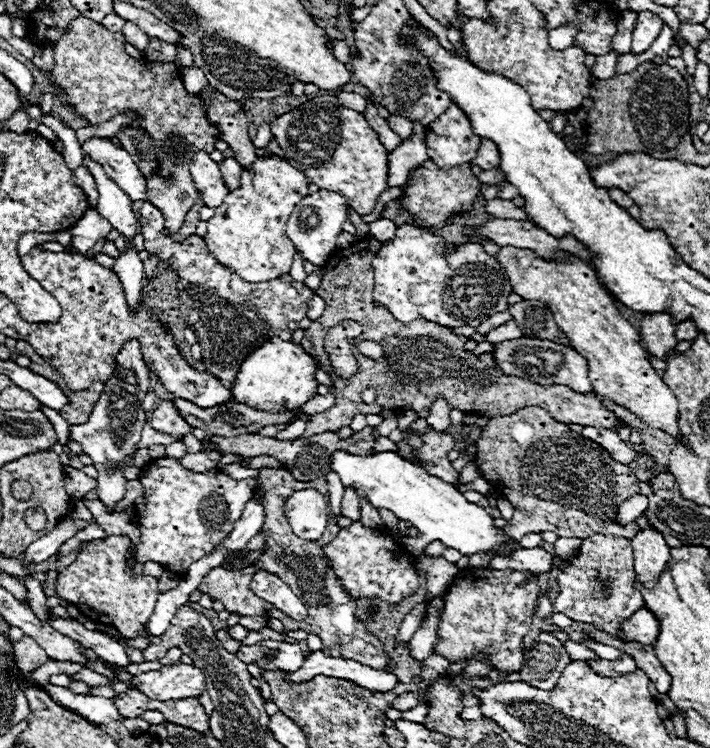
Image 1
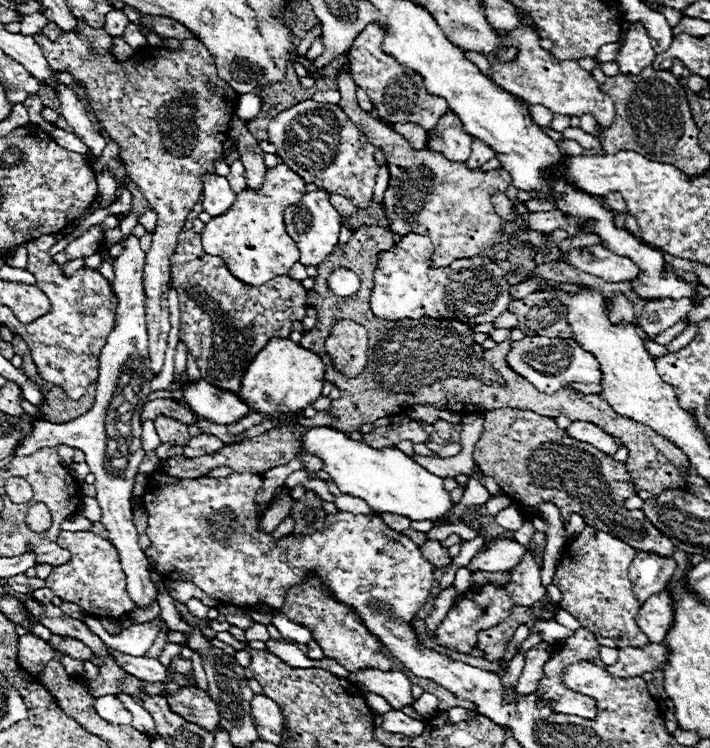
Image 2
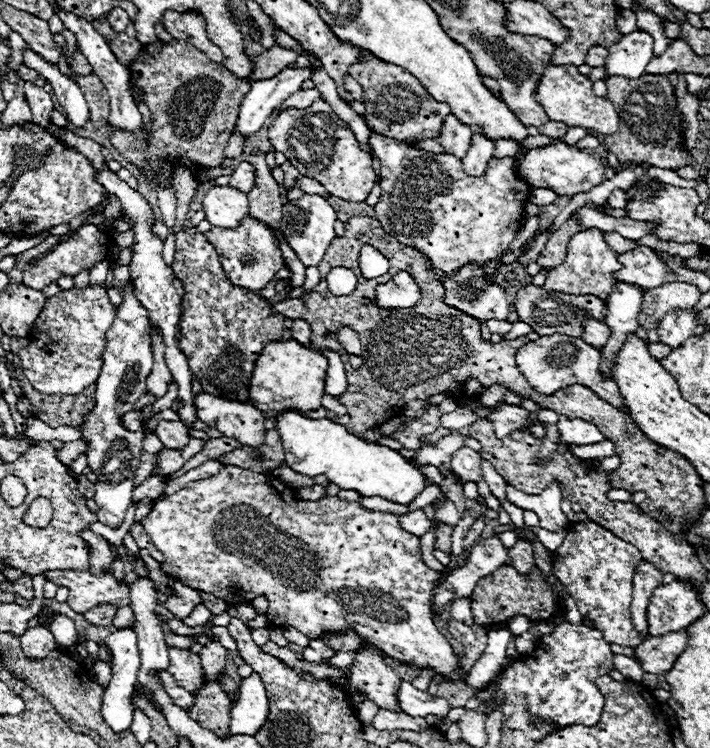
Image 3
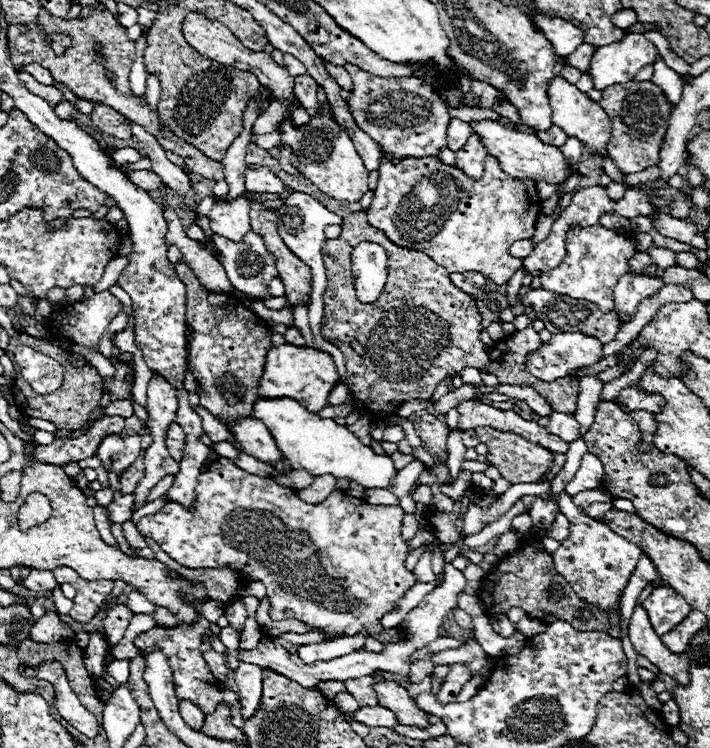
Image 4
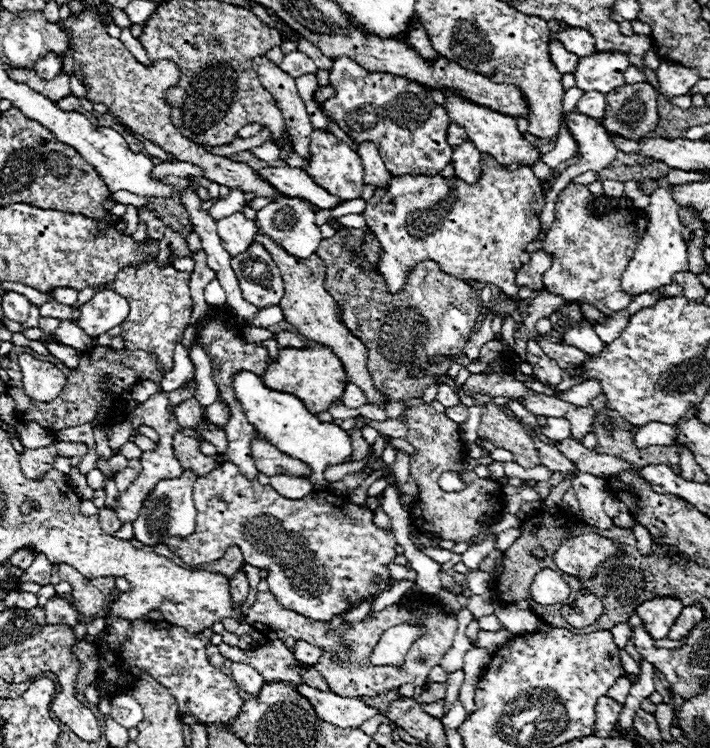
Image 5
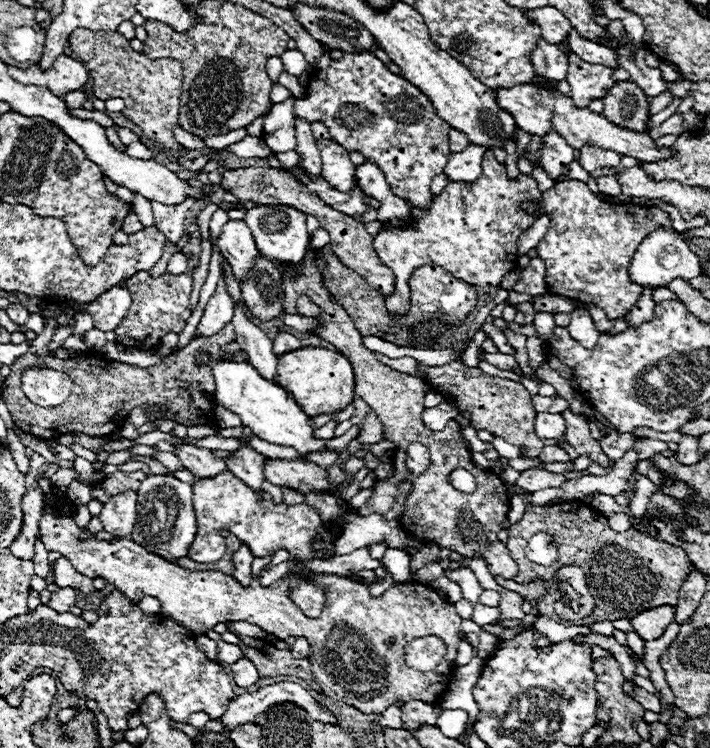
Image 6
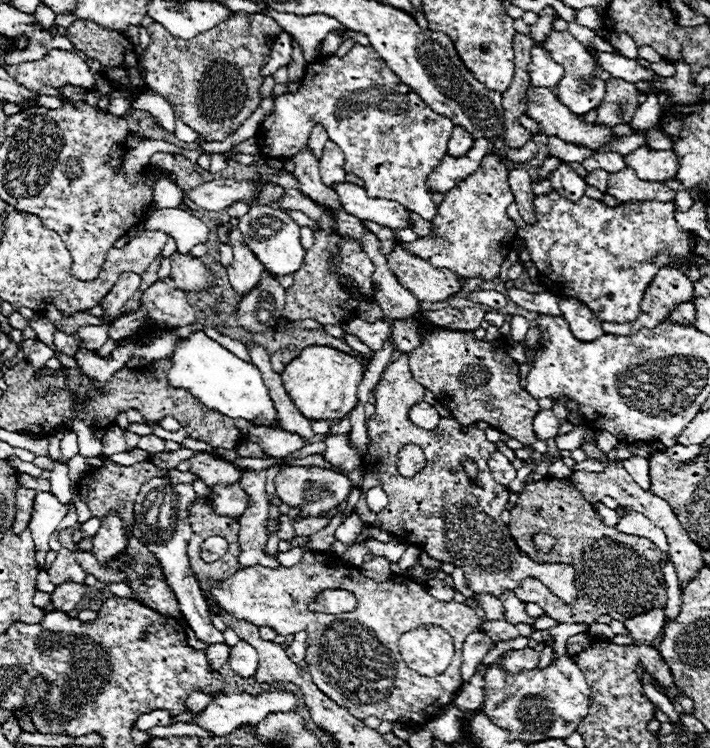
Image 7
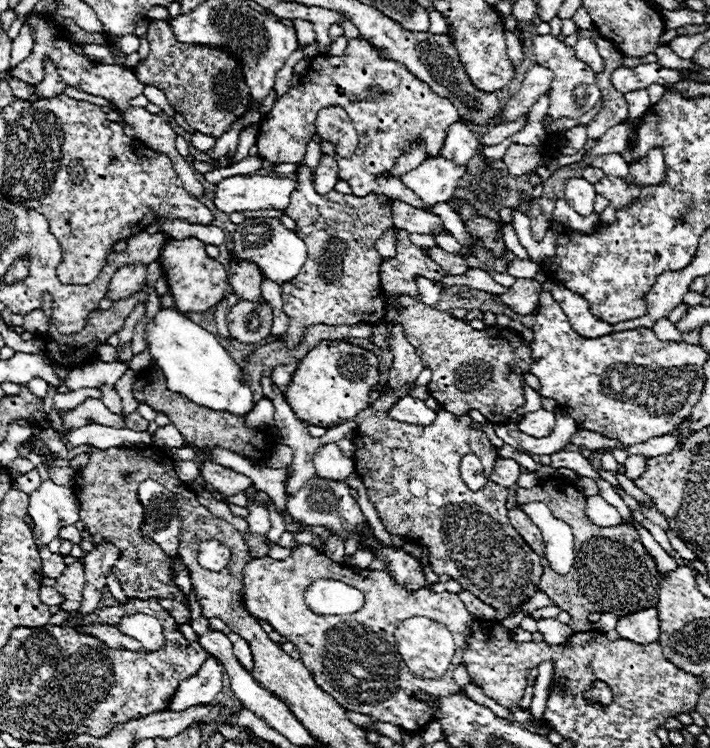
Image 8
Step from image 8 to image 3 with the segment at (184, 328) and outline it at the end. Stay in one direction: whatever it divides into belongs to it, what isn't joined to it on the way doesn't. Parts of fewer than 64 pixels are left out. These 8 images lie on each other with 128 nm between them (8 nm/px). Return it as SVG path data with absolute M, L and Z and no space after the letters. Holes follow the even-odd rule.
M284 410L276 414L276 430L282 440L286 464L294 472L306 476L324 474L342 490L356 490L362 496L380 496L396 504L410 504L424 490L422 472L404 460L396 450L366 442L328 418L314 420L300 410Z

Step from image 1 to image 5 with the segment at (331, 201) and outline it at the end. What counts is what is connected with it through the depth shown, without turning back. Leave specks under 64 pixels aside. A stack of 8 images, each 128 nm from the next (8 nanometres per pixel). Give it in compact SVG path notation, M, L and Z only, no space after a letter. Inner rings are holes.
M280 198L276 202L270 202L262 210L256 212L256 226L268 234L280 248L284 248L288 254L296 258L308 258L316 252L322 234L320 228L314 224L314 210L310 202L304 202L300 198ZM346 214L346 216L338 218L338 220L342 220L346 228L360 228L360 230L364 228L364 230L368 230L368 226L366 226L366 222L364 222L362 214ZM348 382L346 390L344 390L344 396L342 396L342 404L346 408L358 408L358 406L366 404L366 396L362 396L362 392L352 382Z

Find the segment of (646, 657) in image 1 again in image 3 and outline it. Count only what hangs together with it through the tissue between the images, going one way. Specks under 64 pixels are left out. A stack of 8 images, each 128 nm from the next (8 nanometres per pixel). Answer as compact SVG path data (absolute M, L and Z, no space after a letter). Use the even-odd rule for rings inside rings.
M586 520L568 524L568 534L562 546L554 552L552 570L576 600L580 614L588 616L596 624L596 628L602 630L606 642L614 642L620 646L638 646L642 638L634 630L630 620L630 600L632 578L640 562L642 554L636 546L624 542L604 526Z

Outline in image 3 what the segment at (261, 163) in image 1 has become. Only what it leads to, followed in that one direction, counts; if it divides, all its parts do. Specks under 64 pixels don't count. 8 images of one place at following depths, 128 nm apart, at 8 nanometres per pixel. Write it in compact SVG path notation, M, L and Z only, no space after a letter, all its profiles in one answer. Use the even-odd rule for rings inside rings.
M288 160L282 164L282 170L284 170L284 188L286 188L286 190L288 190L288 188L294 188L300 172L298 172L296 166L292 166ZM246 216L246 220L242 220L242 226L238 226L238 230L210 228L206 232L206 238L210 238L210 244L218 250L222 270L226 272L228 280L234 286L242 286L252 292L260 290L274 278L278 270L284 268L284 258L282 252L278 250L276 234L270 228L266 228L266 224L254 220L252 216Z

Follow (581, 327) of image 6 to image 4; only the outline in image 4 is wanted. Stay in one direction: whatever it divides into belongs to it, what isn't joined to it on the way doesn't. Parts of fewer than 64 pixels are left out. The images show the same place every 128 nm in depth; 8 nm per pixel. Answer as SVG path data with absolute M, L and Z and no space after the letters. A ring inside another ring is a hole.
M582 332L552 334L550 342L542 344L526 360L526 370L544 382L566 376L580 366L592 366L602 354L602 342Z

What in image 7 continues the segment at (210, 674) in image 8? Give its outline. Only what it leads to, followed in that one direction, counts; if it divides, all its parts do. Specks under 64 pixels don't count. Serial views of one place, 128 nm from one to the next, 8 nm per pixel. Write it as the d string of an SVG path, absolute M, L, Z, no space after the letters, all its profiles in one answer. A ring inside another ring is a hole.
M208 646L206 656L208 656L210 668L218 672L222 668L222 664L228 662L228 652L230 652L230 646ZM194 690L192 694L188 694L186 698L186 704L188 704L188 709L193 714L198 714L202 711L210 702L210 694L204 694L202 690Z

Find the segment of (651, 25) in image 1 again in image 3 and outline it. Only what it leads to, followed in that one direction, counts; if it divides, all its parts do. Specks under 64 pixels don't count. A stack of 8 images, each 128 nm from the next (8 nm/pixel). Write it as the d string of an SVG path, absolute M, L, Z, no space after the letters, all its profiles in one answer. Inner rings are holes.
M630 32L624 34L620 42L608 48L608 58L604 62L608 76L624 76L628 80L640 78L646 64L654 58L652 54L652 36L648 32Z

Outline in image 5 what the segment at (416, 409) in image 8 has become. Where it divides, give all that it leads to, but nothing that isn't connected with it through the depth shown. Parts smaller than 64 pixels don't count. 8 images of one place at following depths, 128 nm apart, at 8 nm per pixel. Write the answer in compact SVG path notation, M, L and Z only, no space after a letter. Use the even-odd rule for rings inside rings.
M456 404L454 408L446 408L446 416L454 422L464 422L466 420L466 414L468 414L468 408L464 404Z

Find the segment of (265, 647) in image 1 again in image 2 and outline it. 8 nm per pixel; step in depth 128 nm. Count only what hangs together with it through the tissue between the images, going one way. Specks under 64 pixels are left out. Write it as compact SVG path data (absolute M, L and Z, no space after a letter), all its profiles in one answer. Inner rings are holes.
M270 640L266 642L266 648L272 654L278 654L278 658L282 658L288 666L298 666L298 668L316 668L318 662L310 660L302 650L298 650L294 644L288 644L284 640Z

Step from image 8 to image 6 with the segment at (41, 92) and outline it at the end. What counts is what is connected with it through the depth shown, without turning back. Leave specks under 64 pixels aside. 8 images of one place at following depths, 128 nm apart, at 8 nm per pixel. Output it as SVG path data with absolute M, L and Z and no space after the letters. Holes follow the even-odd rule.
M76 90L76 92L70 92L68 96L64 96L62 100L66 102L66 106L68 106L68 108L82 108L82 106L84 106L84 102L86 102L88 98L86 98L84 90Z

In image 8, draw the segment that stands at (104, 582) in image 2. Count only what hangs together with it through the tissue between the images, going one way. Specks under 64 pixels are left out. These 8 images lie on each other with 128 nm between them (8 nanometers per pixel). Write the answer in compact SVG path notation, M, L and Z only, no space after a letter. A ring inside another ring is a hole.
M38 546L38 552L42 558L42 568L46 578L58 578L58 574L62 574L62 570L66 568L64 558L60 554L52 554L48 546Z

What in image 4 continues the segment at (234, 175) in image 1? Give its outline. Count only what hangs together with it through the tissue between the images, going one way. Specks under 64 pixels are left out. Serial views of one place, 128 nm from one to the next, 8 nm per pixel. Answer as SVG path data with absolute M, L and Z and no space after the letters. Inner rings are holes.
M266 166L246 168L246 188L248 192L268 192L268 194L282 194L284 190L290 190L290 186L282 184L282 180Z

